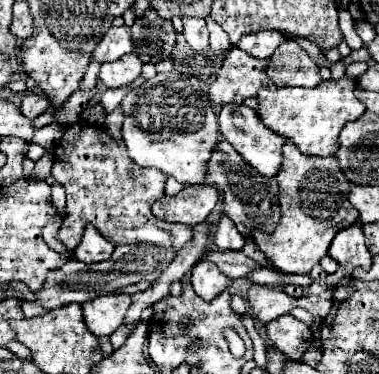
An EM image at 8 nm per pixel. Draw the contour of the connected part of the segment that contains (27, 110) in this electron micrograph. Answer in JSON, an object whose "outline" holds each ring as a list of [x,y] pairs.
{"outline":[[[27,93],[23,95],[23,101],[21,101],[21,113],[29,119],[35,119],[37,115],[41,115],[43,111],[49,109],[49,101],[43,97],[43,95],[33,95],[33,93]]]}

